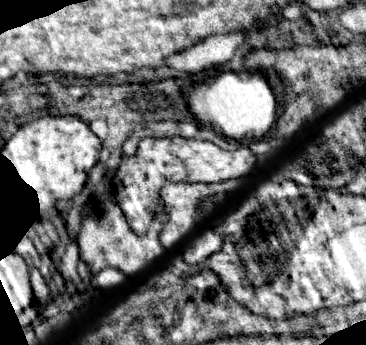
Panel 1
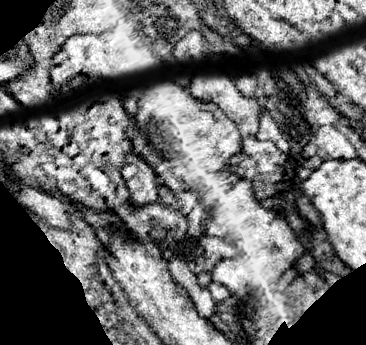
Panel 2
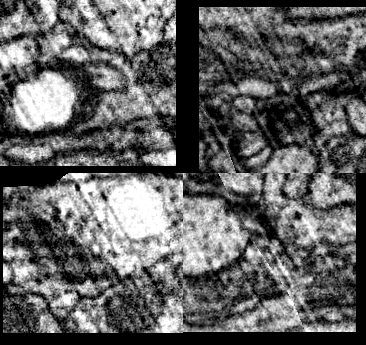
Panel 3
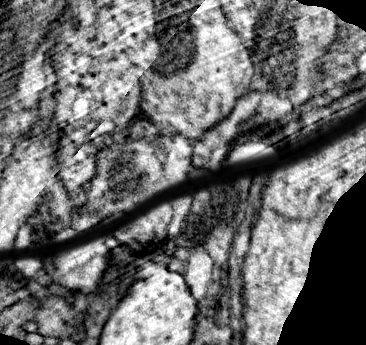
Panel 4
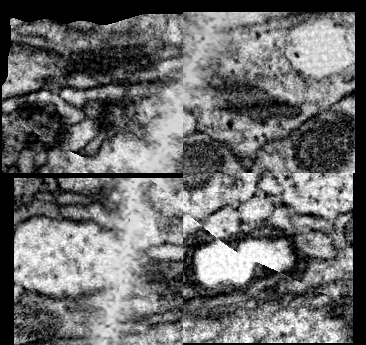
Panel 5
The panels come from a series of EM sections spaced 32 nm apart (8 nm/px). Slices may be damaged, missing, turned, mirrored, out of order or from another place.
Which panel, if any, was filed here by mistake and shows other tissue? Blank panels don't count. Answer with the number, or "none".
none

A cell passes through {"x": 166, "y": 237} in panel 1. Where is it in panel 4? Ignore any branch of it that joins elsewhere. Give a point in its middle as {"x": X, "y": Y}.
{"x": 146, "y": 182}

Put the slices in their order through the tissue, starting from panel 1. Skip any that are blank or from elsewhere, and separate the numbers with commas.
1, 3, 5, 2, 4

